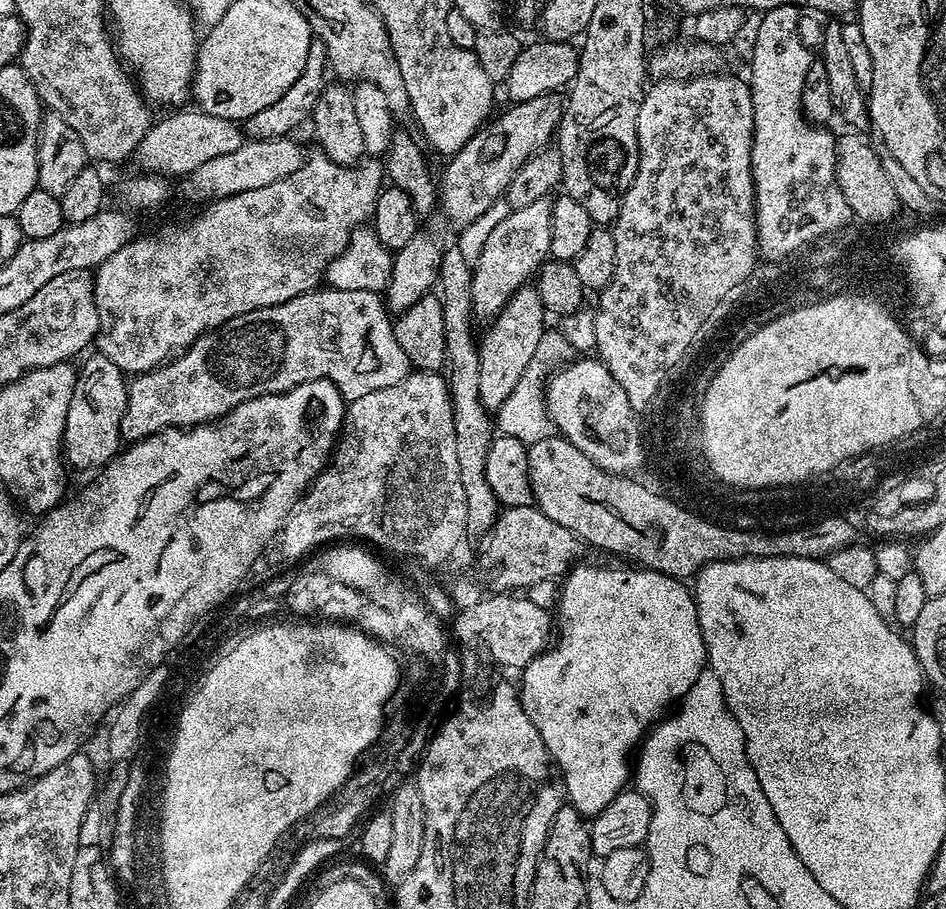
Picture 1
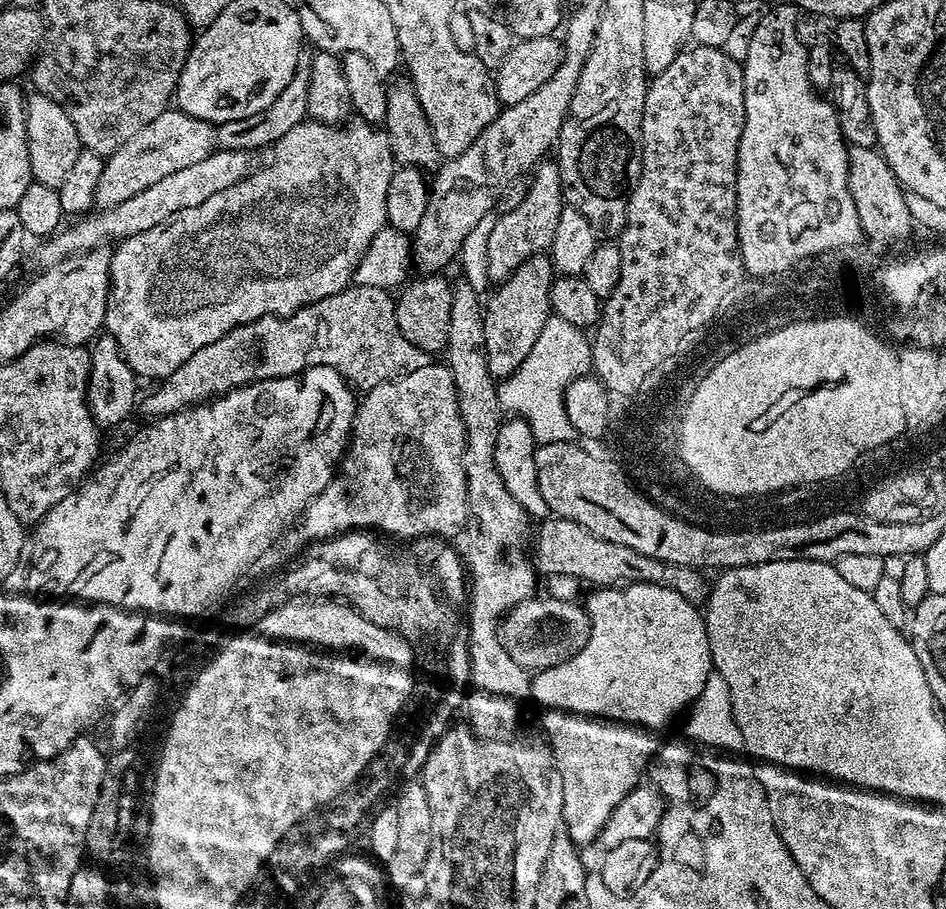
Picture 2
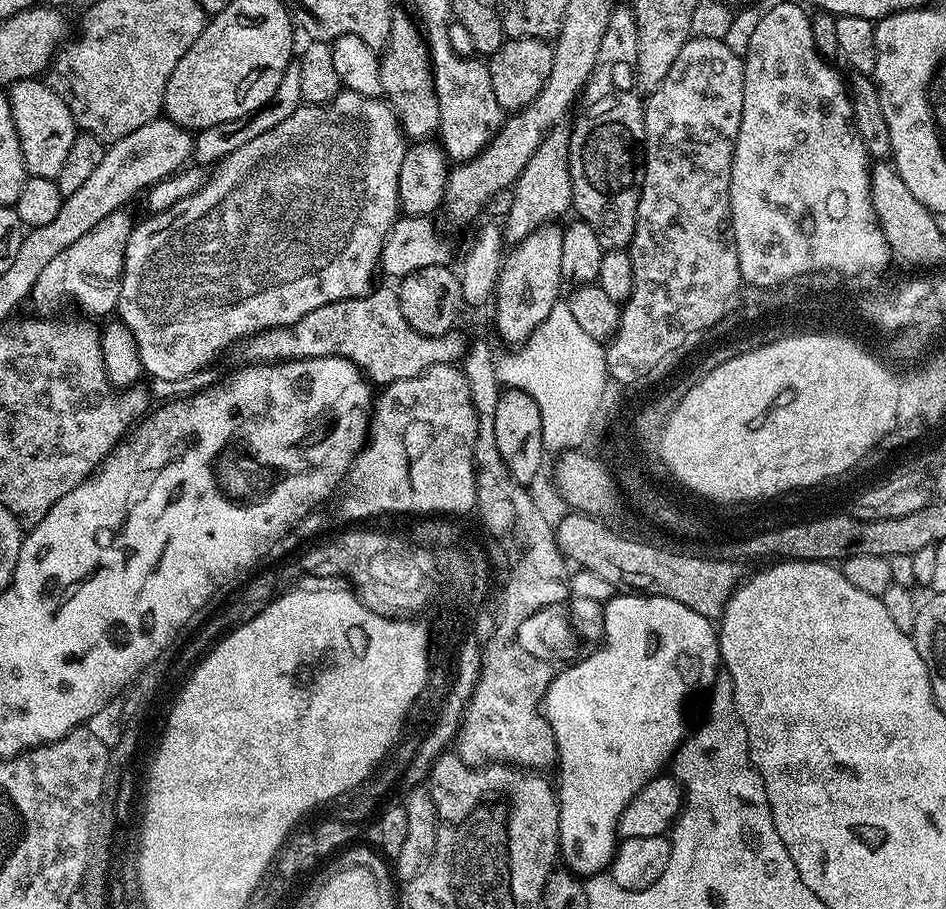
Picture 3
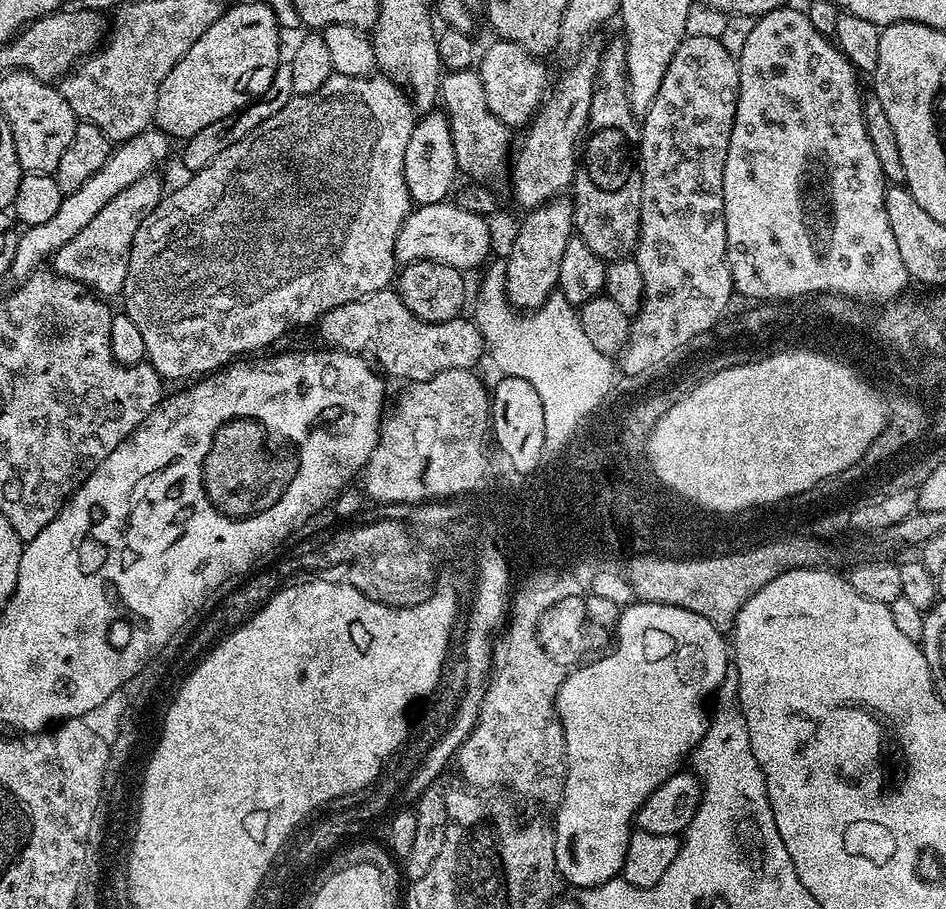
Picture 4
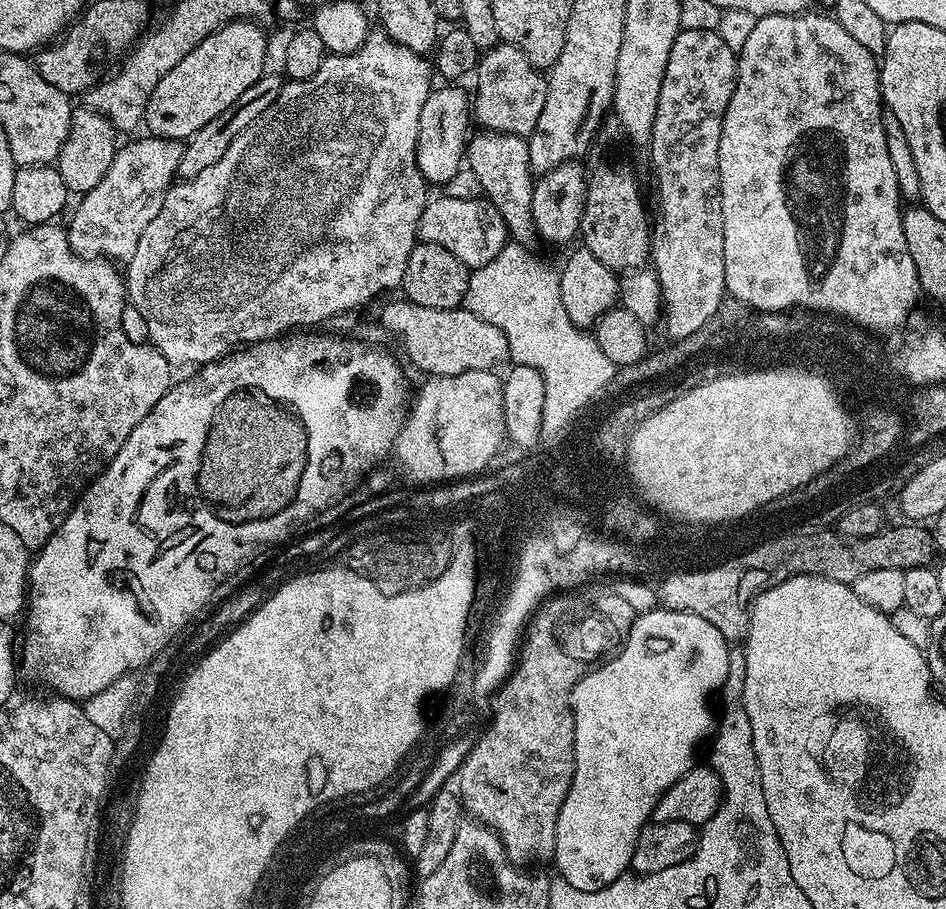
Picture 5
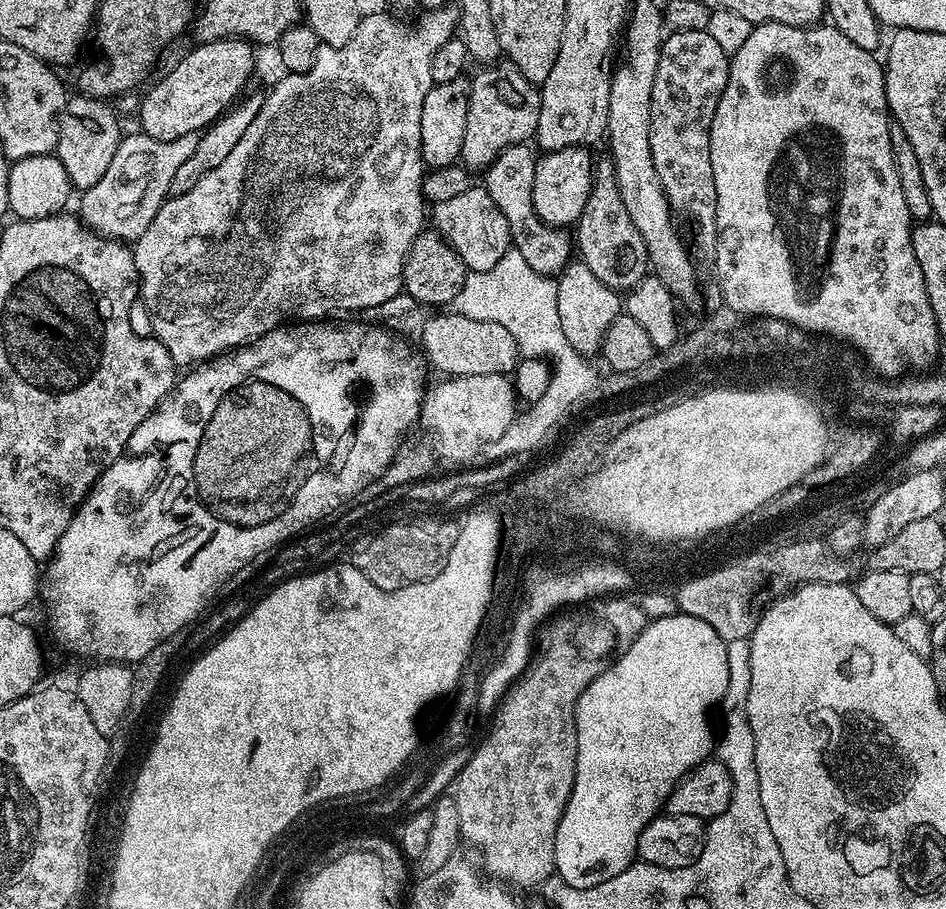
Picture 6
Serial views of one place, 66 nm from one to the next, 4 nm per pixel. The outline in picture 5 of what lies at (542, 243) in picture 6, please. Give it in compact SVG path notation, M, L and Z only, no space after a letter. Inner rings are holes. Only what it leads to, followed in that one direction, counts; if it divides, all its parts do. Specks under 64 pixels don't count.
M487 130L473 135L466 145L466 166L481 182L481 190L489 204L502 214L508 235L517 244L531 245L534 229L530 219L534 173L529 167L528 141L522 136L508 136L505 132Z

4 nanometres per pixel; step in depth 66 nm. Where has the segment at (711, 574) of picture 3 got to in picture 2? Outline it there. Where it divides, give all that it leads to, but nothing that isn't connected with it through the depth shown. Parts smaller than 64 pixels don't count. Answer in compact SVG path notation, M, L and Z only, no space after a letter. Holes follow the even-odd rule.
M552 516L547 519L542 521L540 529L537 532L535 529L534 532L534 540L536 536L534 564L545 577L554 574L573 575L574 578L585 585L592 584L591 586L602 588L614 588L626 584L657 584L682 594L682 598L686 598L690 603L697 606L703 605L707 601L710 584L707 579L704 581L705 573L701 569L674 566L673 564L662 562L658 558L648 558L646 554L640 554L638 550L630 550L630 546L618 546L618 542L606 542L602 538L590 534L590 530L586 530L586 526L578 526L578 522L567 520L561 516Z

